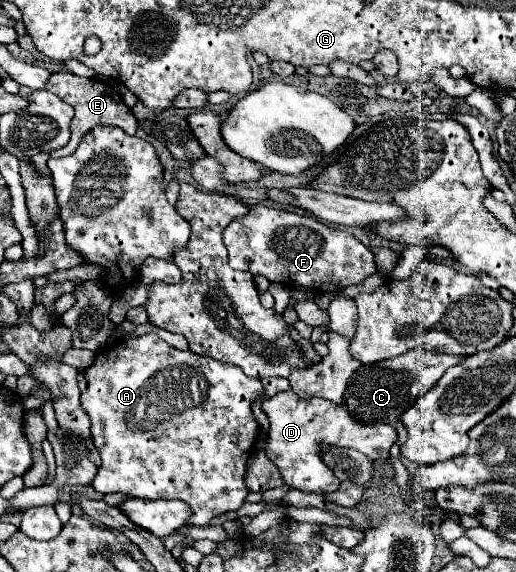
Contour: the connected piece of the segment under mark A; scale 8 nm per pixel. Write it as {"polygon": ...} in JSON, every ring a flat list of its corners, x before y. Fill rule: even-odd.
{"polygon":[[144,334,140,338,118,340,114,346,104,348,102,352,98,352,94,364,84,370,84,378,88,382,88,388,82,392,82,408,86,410,86,414,92,420,94,444,102,454,102,468,98,470,92,482,92,487,96,491,103,495,123,492,149,500,182,500,192,510,192,518,190,518,192,526,206,526,206,524,210,524,212,518,226,514,226,512,234,512,244,504,244,498,248,494,248,488,244,484,244,474,246,474,246,464,248,464,248,458,252,454,254,438,256,438,256,432,258,432,258,422,252,416,252,402,262,392,262,382,258,378,246,376,234,364,218,362,210,356,198,356,190,350,186,350,186,352,176,350,176,348,168,346,164,340,160,340,156,334]]}

